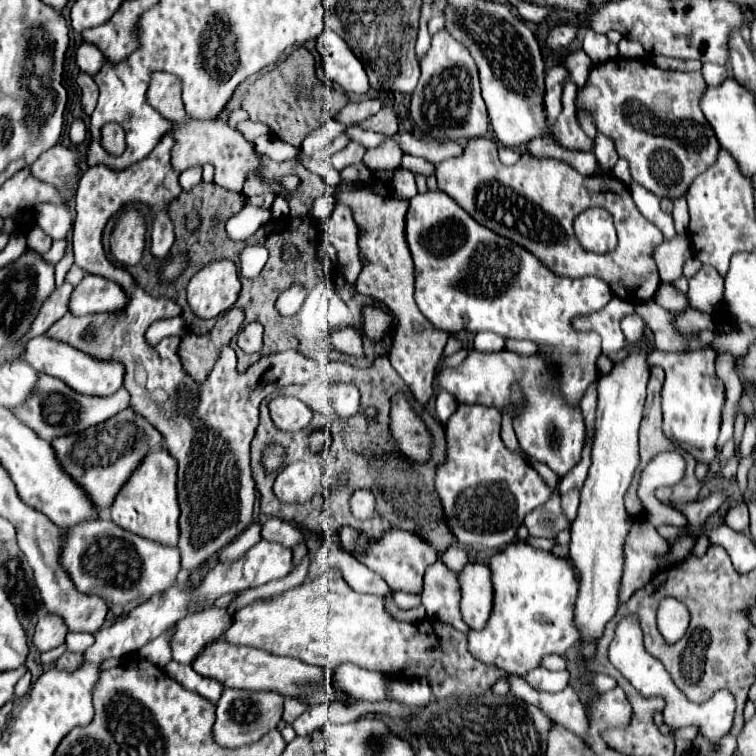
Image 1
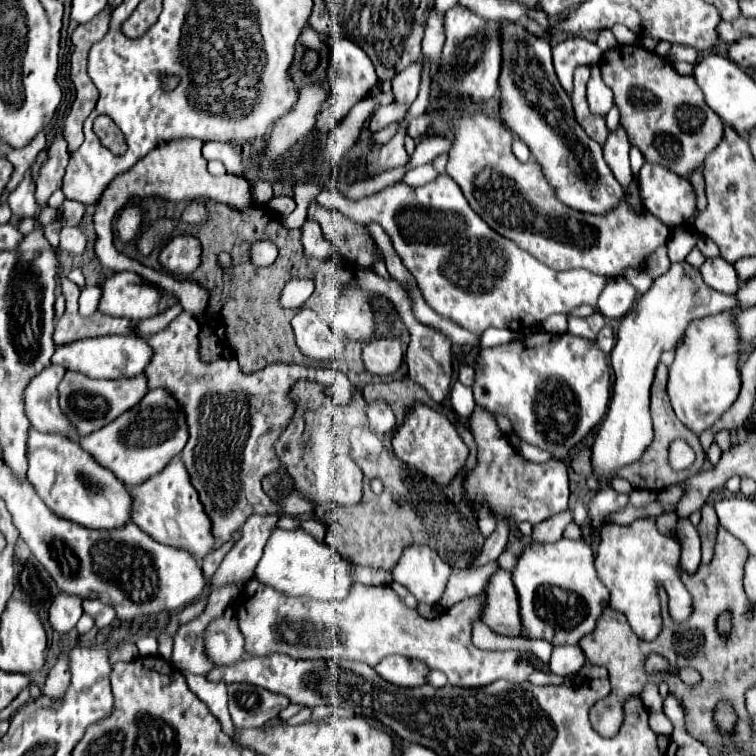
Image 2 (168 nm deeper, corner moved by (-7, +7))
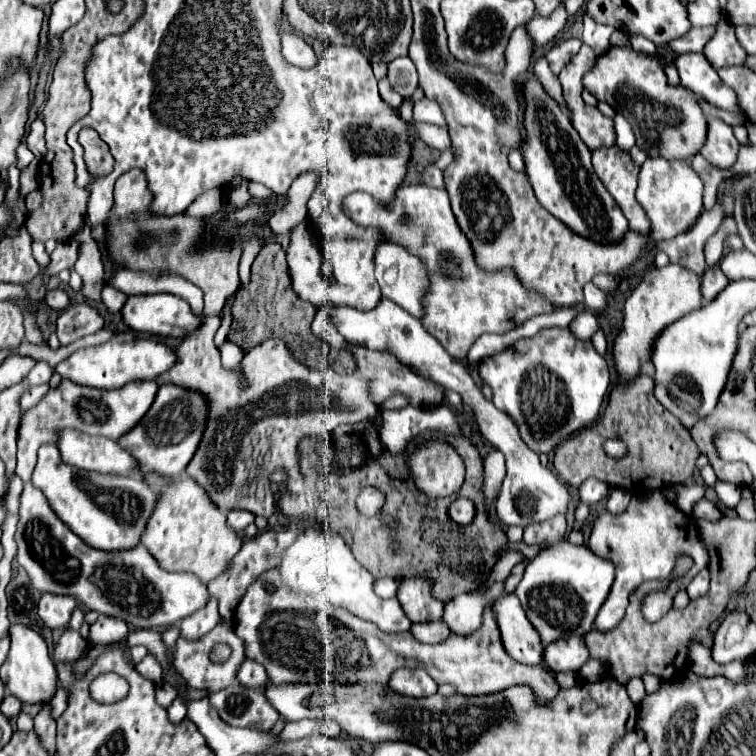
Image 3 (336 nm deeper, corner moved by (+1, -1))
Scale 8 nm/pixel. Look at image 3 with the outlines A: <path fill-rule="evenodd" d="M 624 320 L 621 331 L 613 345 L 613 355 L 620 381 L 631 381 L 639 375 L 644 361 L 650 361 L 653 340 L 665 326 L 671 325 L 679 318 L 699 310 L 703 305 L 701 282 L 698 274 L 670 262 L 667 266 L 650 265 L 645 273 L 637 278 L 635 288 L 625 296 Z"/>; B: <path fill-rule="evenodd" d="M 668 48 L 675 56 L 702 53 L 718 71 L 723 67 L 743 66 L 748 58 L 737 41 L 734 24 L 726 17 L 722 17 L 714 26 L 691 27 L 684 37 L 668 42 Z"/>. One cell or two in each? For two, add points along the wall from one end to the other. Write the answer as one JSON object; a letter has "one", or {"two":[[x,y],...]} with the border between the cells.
{"A":"one","B":{"two":[[714,26],[714,31],[703,47],[702,53]]}}

